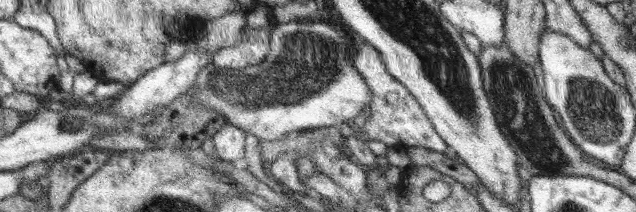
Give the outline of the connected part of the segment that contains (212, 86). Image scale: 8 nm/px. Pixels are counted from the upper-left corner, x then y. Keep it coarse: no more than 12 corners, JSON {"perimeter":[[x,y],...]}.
{"perimeter":[[277,23],[264,63],[184,96],[275,142],[359,117],[351,38]]}

